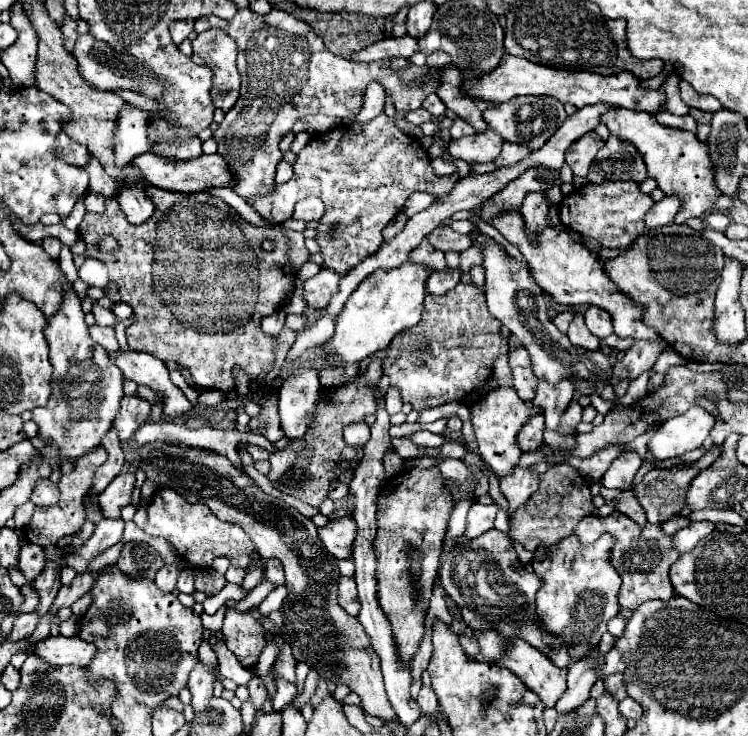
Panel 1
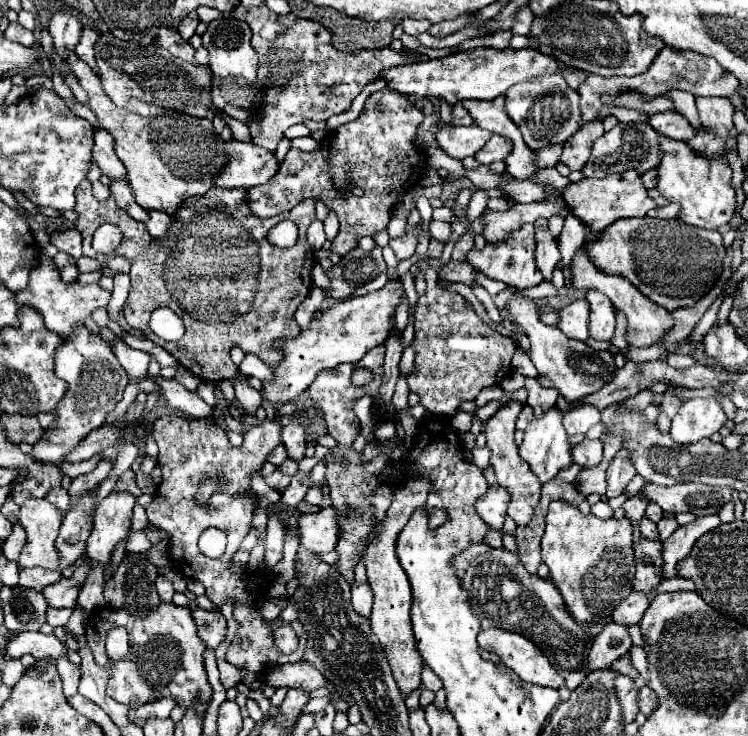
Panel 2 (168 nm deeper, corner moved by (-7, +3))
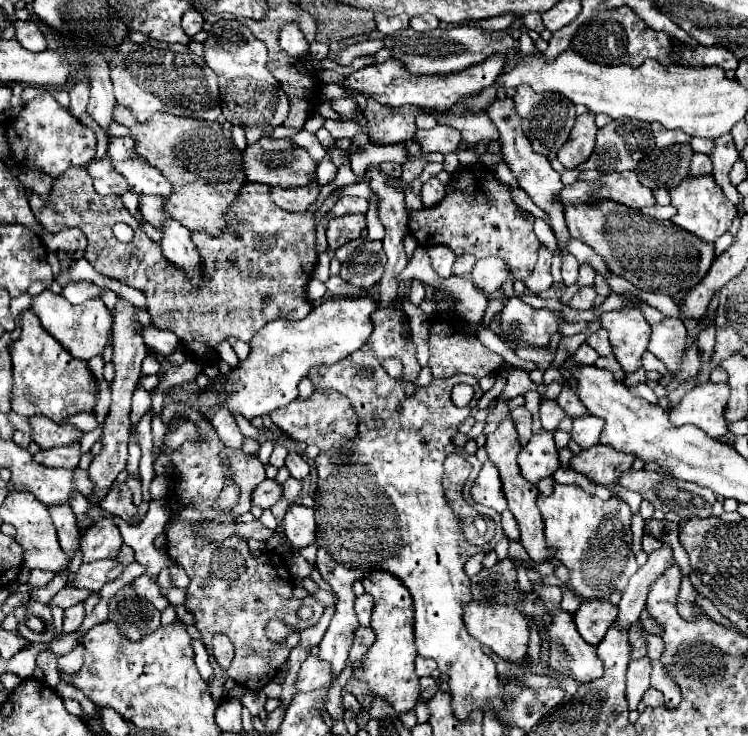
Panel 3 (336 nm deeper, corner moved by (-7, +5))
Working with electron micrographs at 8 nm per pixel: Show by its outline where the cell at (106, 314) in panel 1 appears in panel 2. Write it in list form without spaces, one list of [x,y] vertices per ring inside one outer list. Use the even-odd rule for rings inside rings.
[[[41,255],[37,265],[33,267],[33,271],[29,275],[27,289],[23,289],[21,293],[15,295],[15,301],[19,305],[33,307],[43,317],[45,327],[49,331],[61,335],[63,339],[67,339],[75,327],[84,325],[87,317],[93,313],[93,309],[105,307],[109,303],[109,299],[111,299],[111,293],[101,289],[99,285],[83,285],[79,281],[63,283],[53,259],[49,259],[45,255]]]

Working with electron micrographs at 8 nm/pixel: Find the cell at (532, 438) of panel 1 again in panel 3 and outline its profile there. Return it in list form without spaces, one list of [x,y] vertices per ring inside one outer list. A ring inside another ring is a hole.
[[[517,407],[511,411],[511,417],[515,421],[517,433],[519,433],[519,443],[525,445],[531,437],[531,425],[533,425],[533,415],[527,411],[527,407]]]

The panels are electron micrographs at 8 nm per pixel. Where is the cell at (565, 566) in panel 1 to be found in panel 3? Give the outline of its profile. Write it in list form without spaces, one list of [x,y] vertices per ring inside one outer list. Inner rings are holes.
[[[555,485],[553,495],[537,497],[537,505],[545,523],[545,543],[549,549],[555,549],[553,557],[571,573],[567,587],[581,599],[609,599],[611,593],[621,593],[629,577],[637,571],[631,551],[629,505],[615,497],[601,501],[577,485]]]

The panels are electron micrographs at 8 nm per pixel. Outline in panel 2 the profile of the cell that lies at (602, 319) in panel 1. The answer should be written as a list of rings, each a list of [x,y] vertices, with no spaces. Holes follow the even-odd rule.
[[[587,291],[585,299],[591,303],[591,337],[597,341],[611,341],[615,331],[615,307],[599,291]]]

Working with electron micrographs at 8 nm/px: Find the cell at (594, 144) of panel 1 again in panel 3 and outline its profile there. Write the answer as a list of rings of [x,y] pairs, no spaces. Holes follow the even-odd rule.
[[[591,111],[579,115],[567,139],[567,145],[563,145],[563,149],[557,151],[557,159],[563,163],[563,167],[575,169],[579,163],[589,159],[595,147],[595,133],[595,115]]]

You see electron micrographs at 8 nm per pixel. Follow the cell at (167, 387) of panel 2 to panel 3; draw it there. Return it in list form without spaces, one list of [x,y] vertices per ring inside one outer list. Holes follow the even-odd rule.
[[[219,407],[219,409],[213,409],[209,413],[209,421],[211,425],[215,427],[219,439],[231,447],[231,449],[241,449],[241,443],[243,443],[243,435],[233,419],[233,415],[225,409],[225,407]]]

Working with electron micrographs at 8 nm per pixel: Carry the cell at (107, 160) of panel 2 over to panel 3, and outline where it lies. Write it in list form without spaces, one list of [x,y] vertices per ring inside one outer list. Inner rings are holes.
[[[111,137],[107,143],[107,157],[111,159],[117,173],[121,173],[129,189],[133,193],[145,193],[145,195],[171,195],[171,185],[167,185],[165,177],[157,173],[157,169],[151,169],[141,157],[135,157],[131,153],[135,141],[133,137]]]

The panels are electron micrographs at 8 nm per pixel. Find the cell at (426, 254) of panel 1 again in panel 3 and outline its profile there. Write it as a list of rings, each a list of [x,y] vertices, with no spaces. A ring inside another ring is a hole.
[[[487,257],[487,259],[479,259],[475,263],[469,277],[477,289],[481,289],[489,295],[489,293],[495,293],[505,279],[509,279],[509,273],[507,273],[507,267],[503,265],[503,261],[495,259],[495,257]]]

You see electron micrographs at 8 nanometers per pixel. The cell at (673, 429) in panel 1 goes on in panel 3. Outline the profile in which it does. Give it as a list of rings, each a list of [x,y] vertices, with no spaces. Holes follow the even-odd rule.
[[[705,383],[693,387],[677,405],[671,405],[669,399],[659,399],[659,407],[663,407],[669,415],[669,421],[675,427],[681,425],[697,425],[709,437],[725,437],[729,433],[727,421],[725,421],[725,405],[729,397],[729,385],[727,383]]]

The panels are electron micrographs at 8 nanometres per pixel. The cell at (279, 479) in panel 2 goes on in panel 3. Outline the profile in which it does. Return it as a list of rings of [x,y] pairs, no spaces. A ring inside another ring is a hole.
[[[265,479],[253,491],[253,505],[261,509],[271,509],[281,497],[283,497],[283,487],[273,479]]]

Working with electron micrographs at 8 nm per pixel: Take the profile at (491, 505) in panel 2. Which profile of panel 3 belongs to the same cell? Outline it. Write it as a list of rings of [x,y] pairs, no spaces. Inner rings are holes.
[[[487,461],[483,465],[475,485],[471,487],[471,497],[475,503],[491,507],[497,513],[503,513],[507,509],[507,499],[503,493],[503,483],[499,479],[499,471],[495,469],[495,465],[491,465],[491,461]]]

